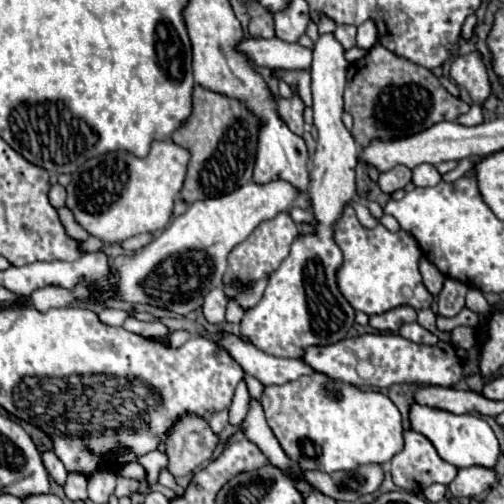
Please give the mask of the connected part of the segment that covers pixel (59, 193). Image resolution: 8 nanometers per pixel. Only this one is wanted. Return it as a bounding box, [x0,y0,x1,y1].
[49,183,67,209]

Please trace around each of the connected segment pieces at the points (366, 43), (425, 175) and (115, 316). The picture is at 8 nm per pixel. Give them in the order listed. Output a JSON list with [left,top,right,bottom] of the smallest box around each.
[[357,21,377,49],[413,163,441,187],[98,308,129,326]]

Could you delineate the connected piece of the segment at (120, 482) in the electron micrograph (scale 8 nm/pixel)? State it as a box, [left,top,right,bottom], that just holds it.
[114,477,140,498]

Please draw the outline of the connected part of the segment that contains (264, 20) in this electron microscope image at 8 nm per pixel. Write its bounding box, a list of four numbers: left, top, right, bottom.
[249,9,275,37]

